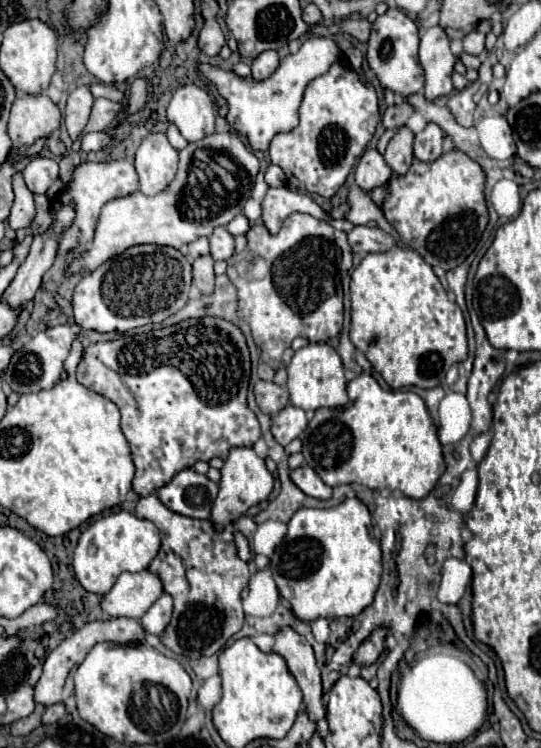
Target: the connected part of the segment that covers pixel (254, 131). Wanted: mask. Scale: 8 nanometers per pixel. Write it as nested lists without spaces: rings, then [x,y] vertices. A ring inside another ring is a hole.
[[[310,37],[302,43],[298,53],[286,55],[280,61],[280,67],[264,81],[242,79],[232,71],[222,71],[212,65],[200,65],[200,71],[218,87],[220,95],[228,101],[228,115],[226,121],[230,127],[244,135],[254,151],[268,151],[268,145],[276,133],[288,133],[298,125],[298,107],[304,95],[306,85],[324,75],[332,63],[340,63],[344,69],[350,69],[344,61],[340,47],[328,37]]]

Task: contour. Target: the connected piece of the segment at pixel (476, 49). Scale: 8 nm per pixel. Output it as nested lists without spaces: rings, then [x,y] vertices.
[[[482,21],[472,33],[468,33],[462,41],[464,41],[464,51],[470,55],[480,55],[484,51],[484,41],[486,35],[490,31],[490,21]]]

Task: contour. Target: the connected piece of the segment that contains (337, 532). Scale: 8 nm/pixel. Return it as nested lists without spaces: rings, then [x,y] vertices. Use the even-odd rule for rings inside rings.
[[[352,497],[330,509],[298,509],[298,513],[294,513],[288,523],[288,535],[284,537],[284,543],[278,545],[270,567],[280,595],[290,603],[294,615],[300,621],[358,615],[374,601],[382,575],[380,543],[372,535],[372,517],[368,507],[360,499]]]

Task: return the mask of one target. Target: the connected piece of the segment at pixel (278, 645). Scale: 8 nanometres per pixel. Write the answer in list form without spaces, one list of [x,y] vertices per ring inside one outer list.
[[[290,627],[278,629],[274,635],[274,653],[282,655],[288,663],[288,669],[296,677],[302,693],[304,693],[304,703],[306,711],[312,721],[320,723],[326,717],[324,703],[322,703],[322,681],[320,681],[320,669],[314,659],[314,651],[310,643],[298,635]]]

